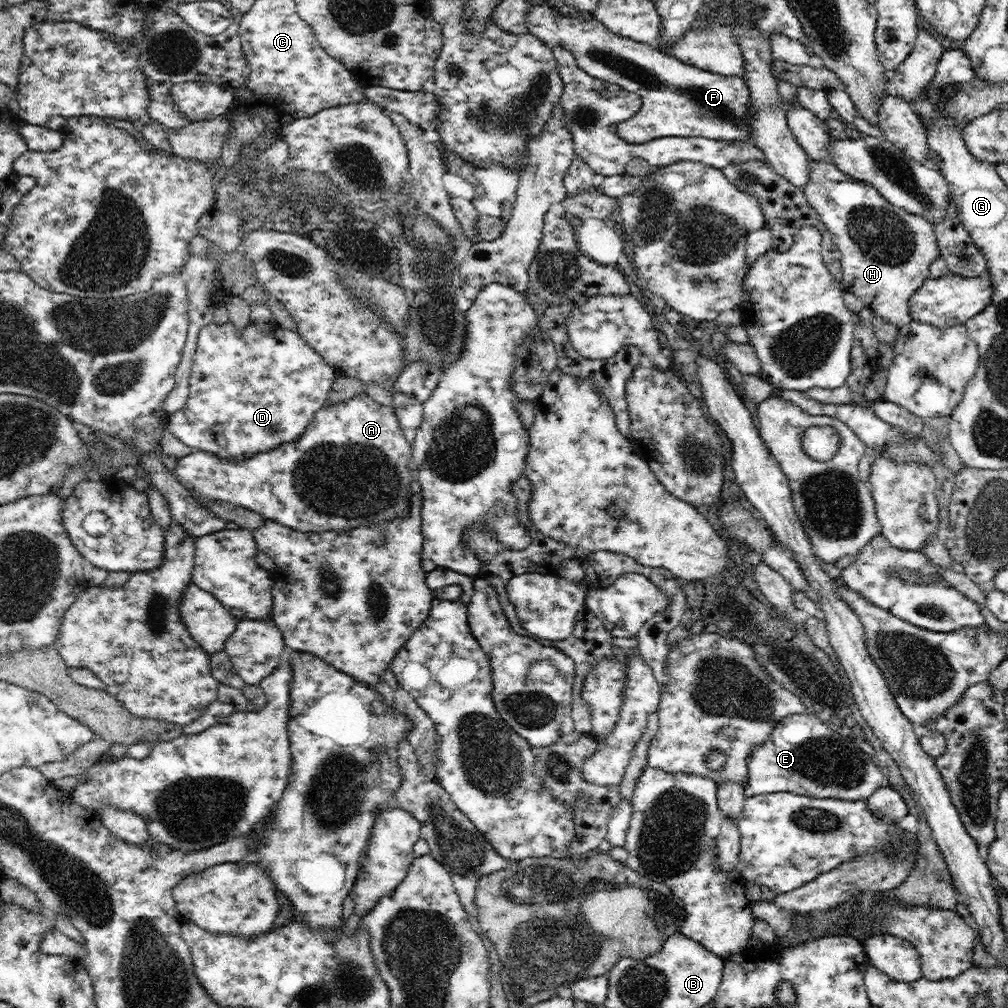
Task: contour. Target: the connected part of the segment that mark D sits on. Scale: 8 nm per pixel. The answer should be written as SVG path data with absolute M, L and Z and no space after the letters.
M232 322L226 324L208 324L200 330L197 336L197 348L194 354L194 363L190 376L190 394L184 408L169 415L167 429L172 431L180 441L184 441L192 450L204 451L218 456L222 460L244 460L250 456L256 456L260 452L268 452L272 448L279 447L284 442L292 442L300 438L300 434L306 431L310 422L314 419L315 412L318 412L327 403L329 392L336 377L340 376L331 364L326 363L297 331L284 330L276 323L251 322L240 331Z

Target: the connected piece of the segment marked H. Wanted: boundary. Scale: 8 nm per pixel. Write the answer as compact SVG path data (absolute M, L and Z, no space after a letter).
M811 159L808 180L802 189L810 206L820 215L830 231L831 239L841 252L841 286L845 292L856 295L875 315L896 324L898 328L912 322L910 298L930 278L931 262L939 255L932 223L920 215L890 204L872 184L840 172L834 163L828 160Z

